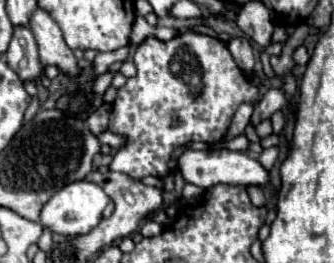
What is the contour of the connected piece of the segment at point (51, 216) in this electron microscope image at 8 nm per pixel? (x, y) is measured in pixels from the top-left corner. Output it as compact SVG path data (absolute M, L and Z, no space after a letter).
M79 180L73 184L67 184L65 188L61 188L41 210L41 224L55 232L55 234L63 234L63 236L83 236L85 232L91 232L99 220L101 220L101 212L103 208L109 204L109 196L93 182L87 180Z

